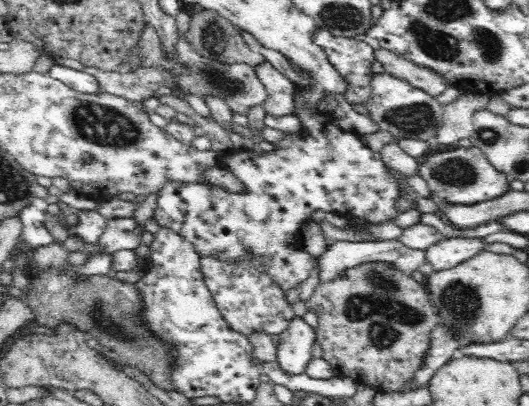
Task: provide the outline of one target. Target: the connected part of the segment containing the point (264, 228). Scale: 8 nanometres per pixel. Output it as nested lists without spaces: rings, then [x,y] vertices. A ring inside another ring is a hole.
[[[296,85],[296,109],[294,114],[297,114],[301,120],[301,129],[299,132],[287,134],[282,140],[276,143],[276,150],[272,152],[262,152],[255,148],[250,148],[248,151],[241,151],[237,154],[231,156],[220,156],[220,168],[226,168],[228,171],[232,172],[233,175],[244,182],[248,187],[248,192],[244,194],[232,194],[231,192],[226,192],[220,187],[206,187],[205,185],[194,185],[191,183],[176,183],[175,181],[168,182],[164,184],[164,187],[158,192],[158,208],[154,210],[154,221],[159,225],[159,227],[170,227],[174,231],[180,233],[180,236],[184,239],[194,243],[196,251],[198,254],[203,255],[216,255],[218,259],[241,259],[242,255],[256,255],[256,257],[262,257],[266,261],[266,266],[264,266],[265,272],[271,274],[275,278],[275,282],[283,286],[286,290],[298,289],[301,283],[310,276],[310,269],[313,267],[313,257],[306,252],[301,247],[301,229],[302,224],[307,223],[307,219],[310,218],[311,214],[314,211],[324,211],[324,212],[336,212],[340,214],[344,219],[350,221],[352,219],[362,219],[367,224],[384,224],[384,222],[394,222],[399,218],[400,210],[398,210],[398,198],[401,198],[400,194],[400,185],[401,180],[387,168],[387,165],[384,163],[384,160],[381,158],[379,152],[373,152],[368,146],[364,145],[361,140],[361,136],[358,136],[356,133],[344,133],[337,129],[331,128],[329,125],[330,117],[320,111],[310,109],[310,106],[304,102],[302,97],[301,86]]]

